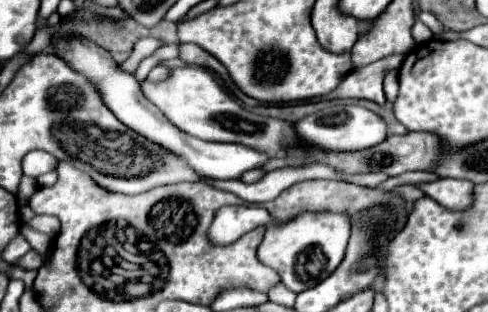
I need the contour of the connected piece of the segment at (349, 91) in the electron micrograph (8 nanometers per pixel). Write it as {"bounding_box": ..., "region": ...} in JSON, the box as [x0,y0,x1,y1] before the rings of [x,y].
{"bounding_box":[332,55,406,103],"region":[[[388,55],[386,59],[374,61],[362,69],[354,69],[346,79],[332,91],[334,99],[368,99],[376,103],[384,103],[382,81],[386,71],[400,69],[406,55]]]}

